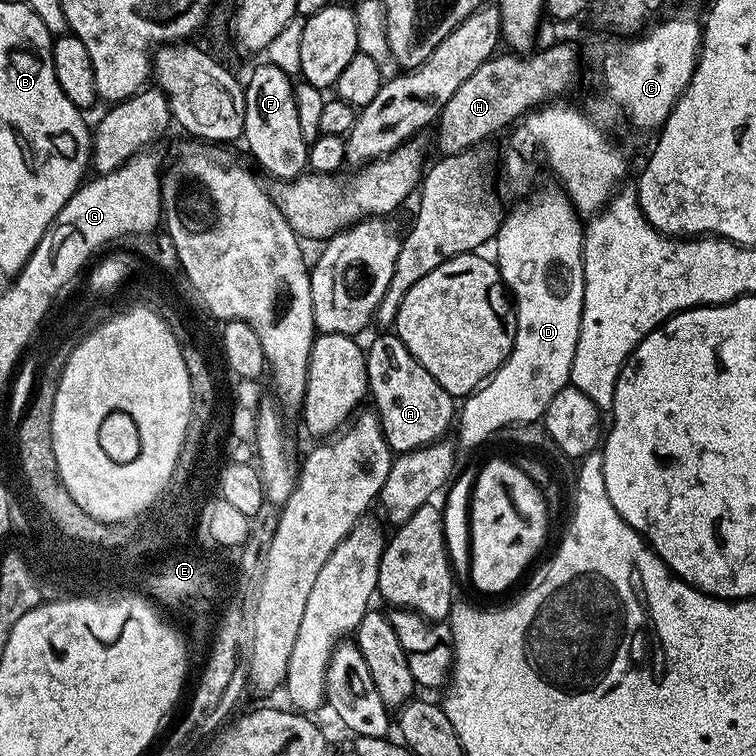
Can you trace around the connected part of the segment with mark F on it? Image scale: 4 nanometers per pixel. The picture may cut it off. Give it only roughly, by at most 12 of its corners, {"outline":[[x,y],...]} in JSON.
{"outline":[[260,62],[246,79],[242,144],[261,173],[308,168],[294,80]]}

